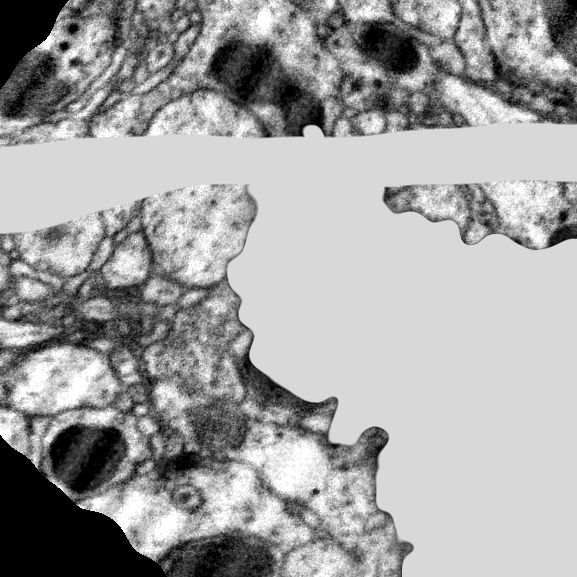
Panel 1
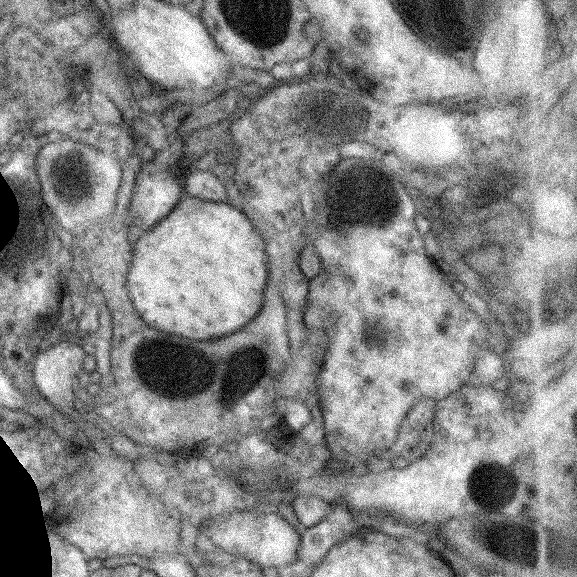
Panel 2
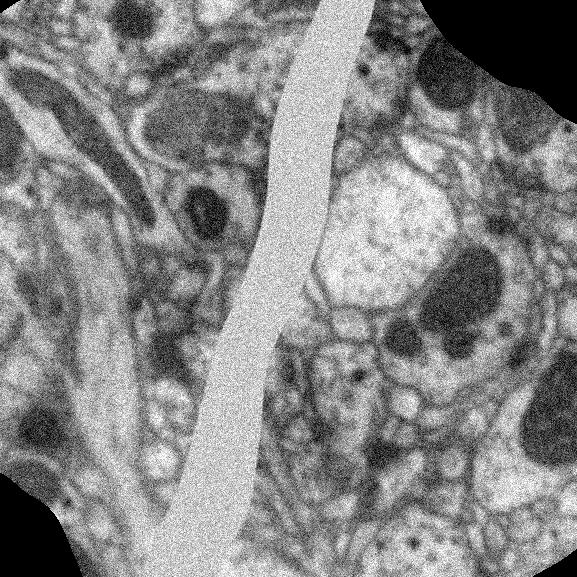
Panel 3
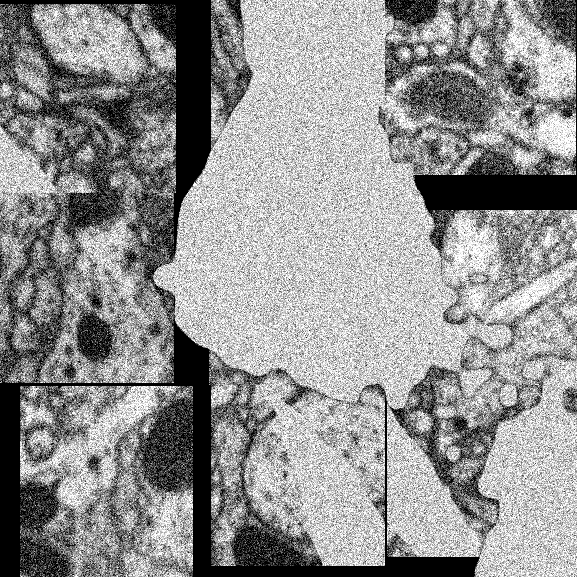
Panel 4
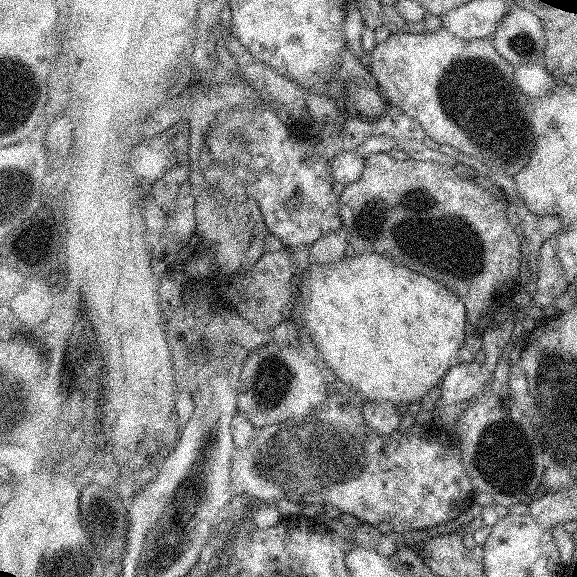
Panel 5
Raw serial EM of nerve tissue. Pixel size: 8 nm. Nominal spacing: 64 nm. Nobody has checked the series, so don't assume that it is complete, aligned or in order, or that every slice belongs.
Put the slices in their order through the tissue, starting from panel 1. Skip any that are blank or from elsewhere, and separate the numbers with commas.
1, 2, 4, 3, 5

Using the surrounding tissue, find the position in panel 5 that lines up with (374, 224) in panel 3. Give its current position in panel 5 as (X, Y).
(381, 343)

